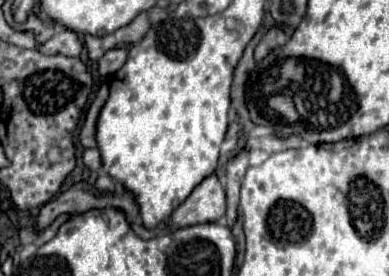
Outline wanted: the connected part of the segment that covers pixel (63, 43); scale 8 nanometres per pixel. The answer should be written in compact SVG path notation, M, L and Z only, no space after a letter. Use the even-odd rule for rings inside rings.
M63 31L63 35L55 35L45 45L39 47L45 55L65 55L65 57L79 57L81 43L73 31Z

